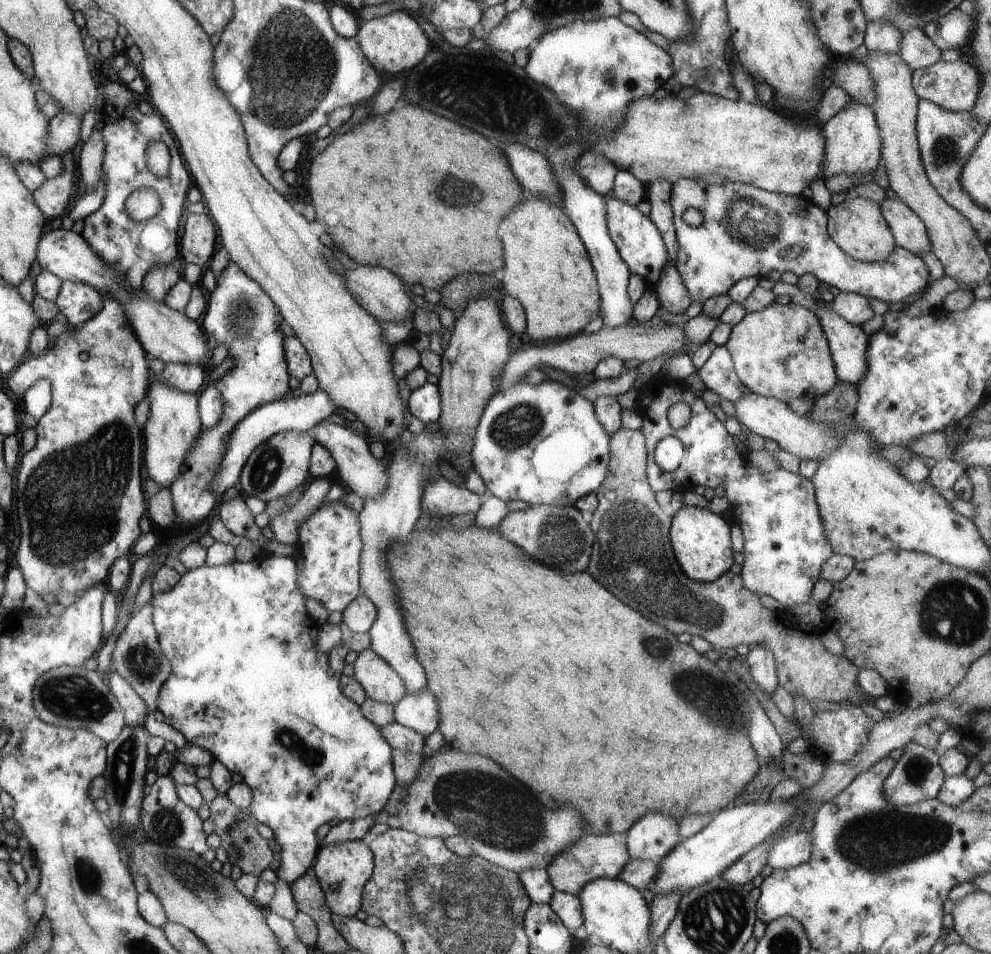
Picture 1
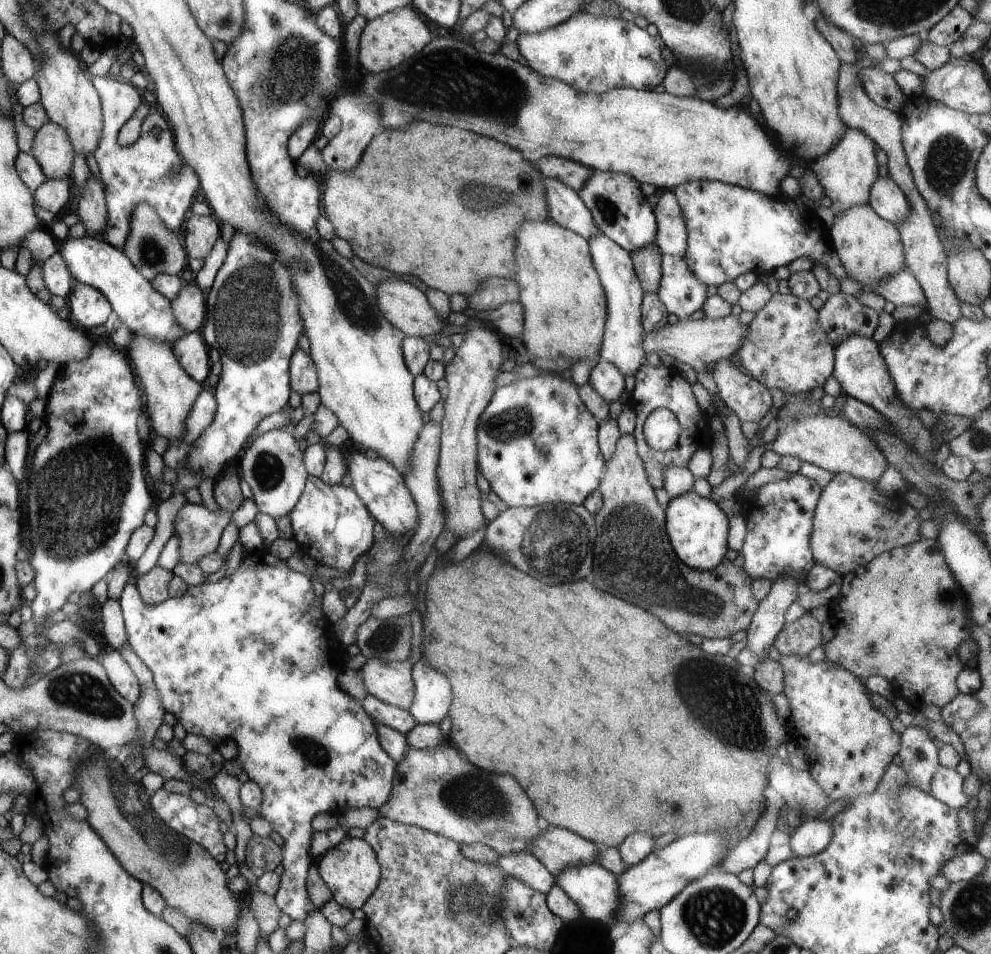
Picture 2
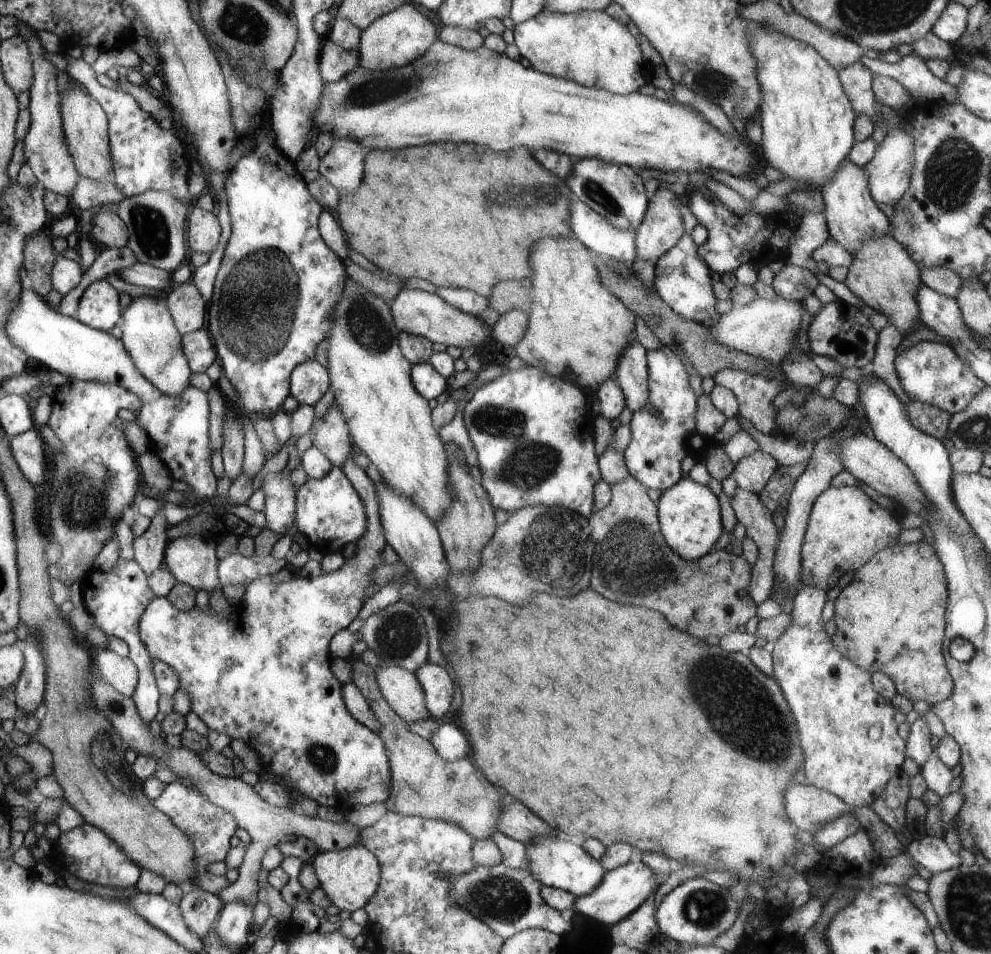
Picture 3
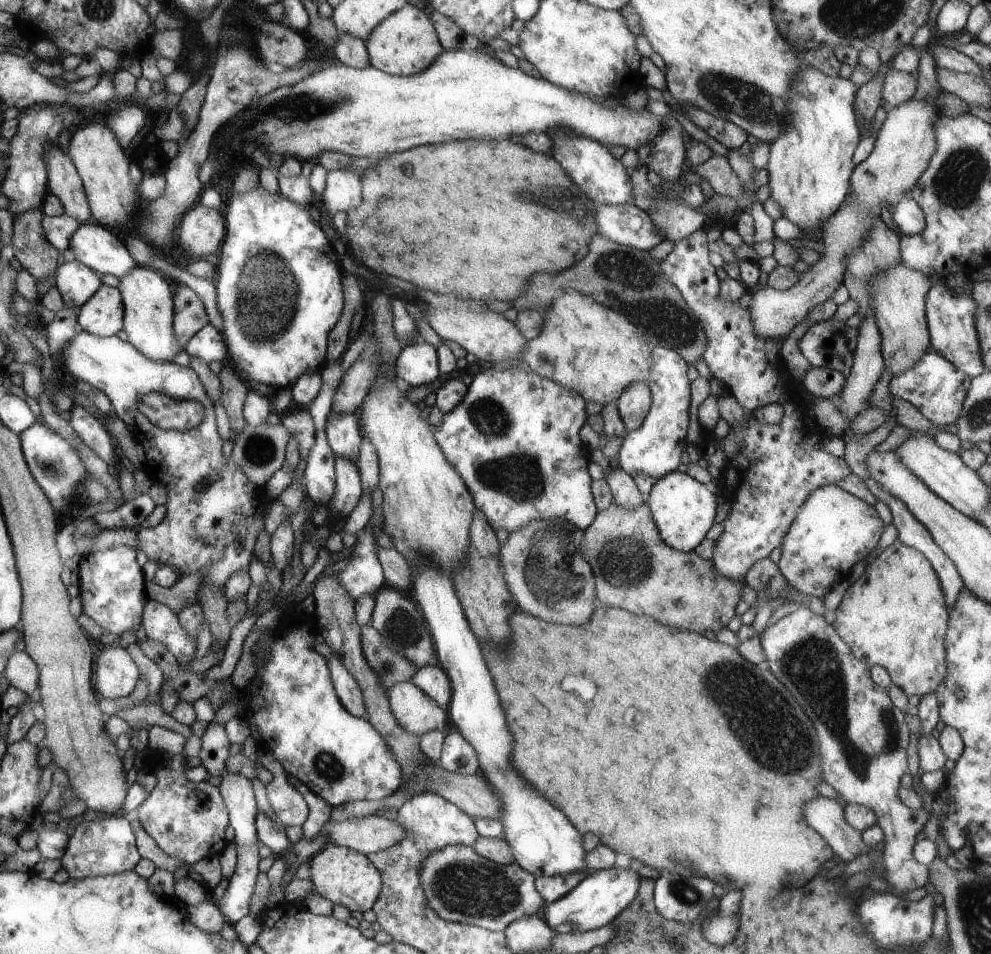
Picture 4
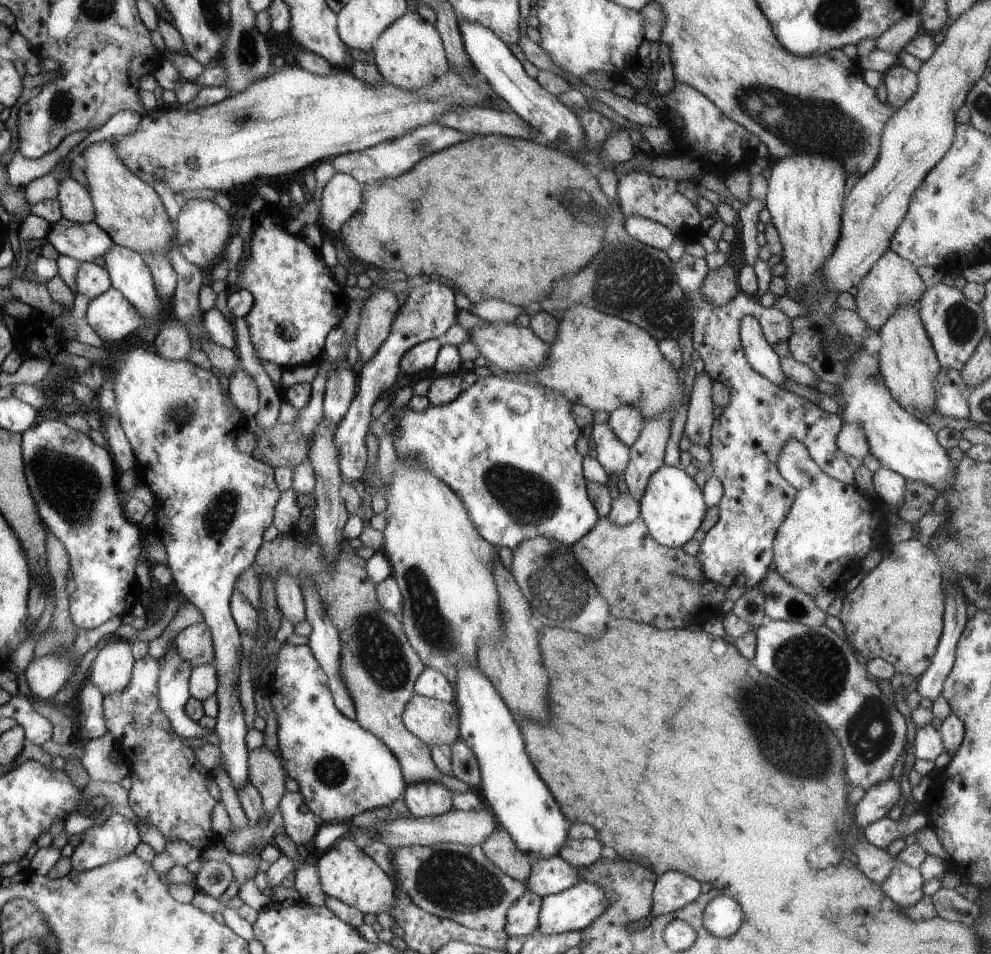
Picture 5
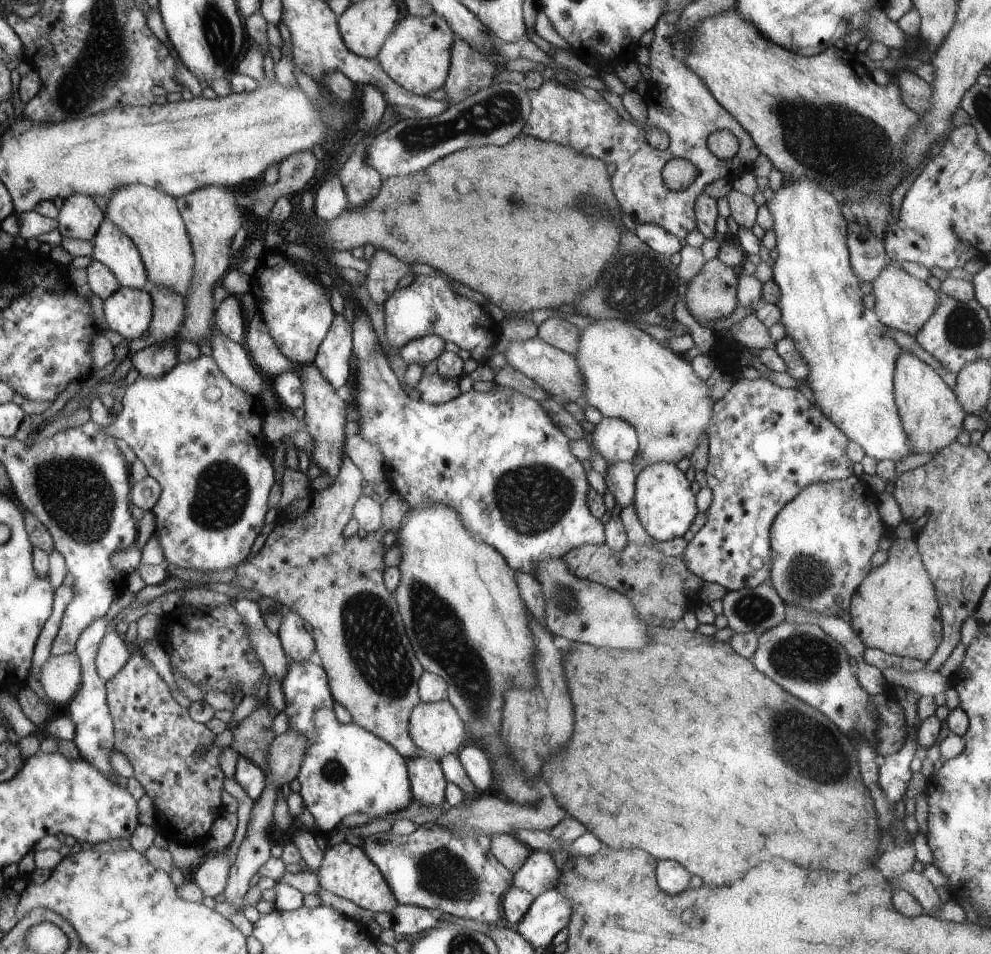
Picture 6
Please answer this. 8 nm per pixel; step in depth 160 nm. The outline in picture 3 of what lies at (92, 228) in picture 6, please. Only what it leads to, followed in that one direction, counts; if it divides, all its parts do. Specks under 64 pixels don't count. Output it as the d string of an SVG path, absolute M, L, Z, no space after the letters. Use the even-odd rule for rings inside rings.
M18 21L18 33L27 38L30 52L33 54L35 78L30 87L30 103L27 108L31 114L31 123L25 137L20 141L23 144L25 162L30 165L37 182L46 191L70 198L72 190L78 184L78 171L73 158L67 149L67 142L63 131L63 118L61 117L61 99L56 89L56 71L58 71L46 58L46 50L40 46L40 39L36 32L22 21Z

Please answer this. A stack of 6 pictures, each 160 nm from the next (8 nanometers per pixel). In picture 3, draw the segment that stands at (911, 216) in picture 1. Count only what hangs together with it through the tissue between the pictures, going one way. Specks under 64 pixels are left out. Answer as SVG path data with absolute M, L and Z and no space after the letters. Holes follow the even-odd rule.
M904 127L890 131L875 149L875 155L863 166L867 178L867 187L871 197L877 204L894 206L908 190L913 173L915 142L912 135Z

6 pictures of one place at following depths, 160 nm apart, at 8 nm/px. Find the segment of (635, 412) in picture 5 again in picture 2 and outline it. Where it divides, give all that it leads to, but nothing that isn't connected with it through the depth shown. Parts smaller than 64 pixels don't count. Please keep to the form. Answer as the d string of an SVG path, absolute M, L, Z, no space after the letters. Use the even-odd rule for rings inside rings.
M598 230L589 240L589 251L605 290L608 318L605 324L603 343L599 352L602 361L612 363L625 377L635 376L646 362L643 349L642 324L643 288L633 269L630 253Z

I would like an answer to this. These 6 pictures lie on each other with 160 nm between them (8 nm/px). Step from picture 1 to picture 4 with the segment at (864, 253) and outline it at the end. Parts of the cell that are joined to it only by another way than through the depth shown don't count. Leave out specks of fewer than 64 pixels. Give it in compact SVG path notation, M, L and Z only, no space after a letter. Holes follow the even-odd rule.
M902 262L873 277L871 291L875 317L881 334L883 373L895 377L910 370L931 348L925 317L925 298L932 285L930 278L924 273L909 269Z

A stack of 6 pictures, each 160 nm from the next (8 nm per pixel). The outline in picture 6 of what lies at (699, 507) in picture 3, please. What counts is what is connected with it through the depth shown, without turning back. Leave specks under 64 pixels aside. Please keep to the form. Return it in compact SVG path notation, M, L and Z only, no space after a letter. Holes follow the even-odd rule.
M657 462L638 471L633 496L634 512L638 515L638 520L641 520L644 530L654 540L669 541L683 537L688 532L698 513L697 502L690 485L685 472L680 471L674 463Z

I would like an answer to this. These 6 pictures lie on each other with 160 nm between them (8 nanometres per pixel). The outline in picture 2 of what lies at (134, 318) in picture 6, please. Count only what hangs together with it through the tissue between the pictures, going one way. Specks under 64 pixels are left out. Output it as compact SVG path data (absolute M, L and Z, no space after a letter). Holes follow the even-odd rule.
M78 281L66 296L66 304L70 307L71 318L85 330L102 326L115 311L100 289Z

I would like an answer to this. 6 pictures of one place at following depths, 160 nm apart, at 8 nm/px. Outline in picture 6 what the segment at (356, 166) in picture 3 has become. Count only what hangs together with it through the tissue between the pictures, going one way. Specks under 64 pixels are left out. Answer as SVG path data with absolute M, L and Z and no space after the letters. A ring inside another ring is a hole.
M337 176L329 178L327 182L324 182L316 190L316 196L313 197L314 212L319 220L332 220L340 216L342 212L346 212L349 208L346 193Z

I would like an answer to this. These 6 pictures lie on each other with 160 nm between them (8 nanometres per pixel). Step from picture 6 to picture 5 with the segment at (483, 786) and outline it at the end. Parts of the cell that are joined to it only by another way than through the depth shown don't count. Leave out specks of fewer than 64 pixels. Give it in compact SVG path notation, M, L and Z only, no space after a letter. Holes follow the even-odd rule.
M462 738L451 746L451 761L452 776L465 782L470 789L480 792L482 779L477 755Z

